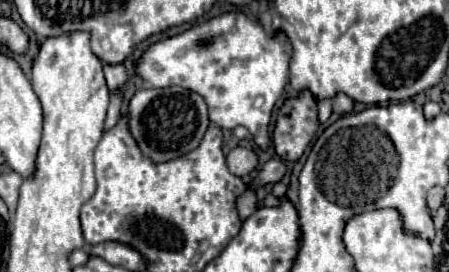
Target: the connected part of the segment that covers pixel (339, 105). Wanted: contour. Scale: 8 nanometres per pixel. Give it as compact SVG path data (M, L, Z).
M337 94L333 100L333 112L335 114L351 114L353 112L353 100L347 98L345 94Z

